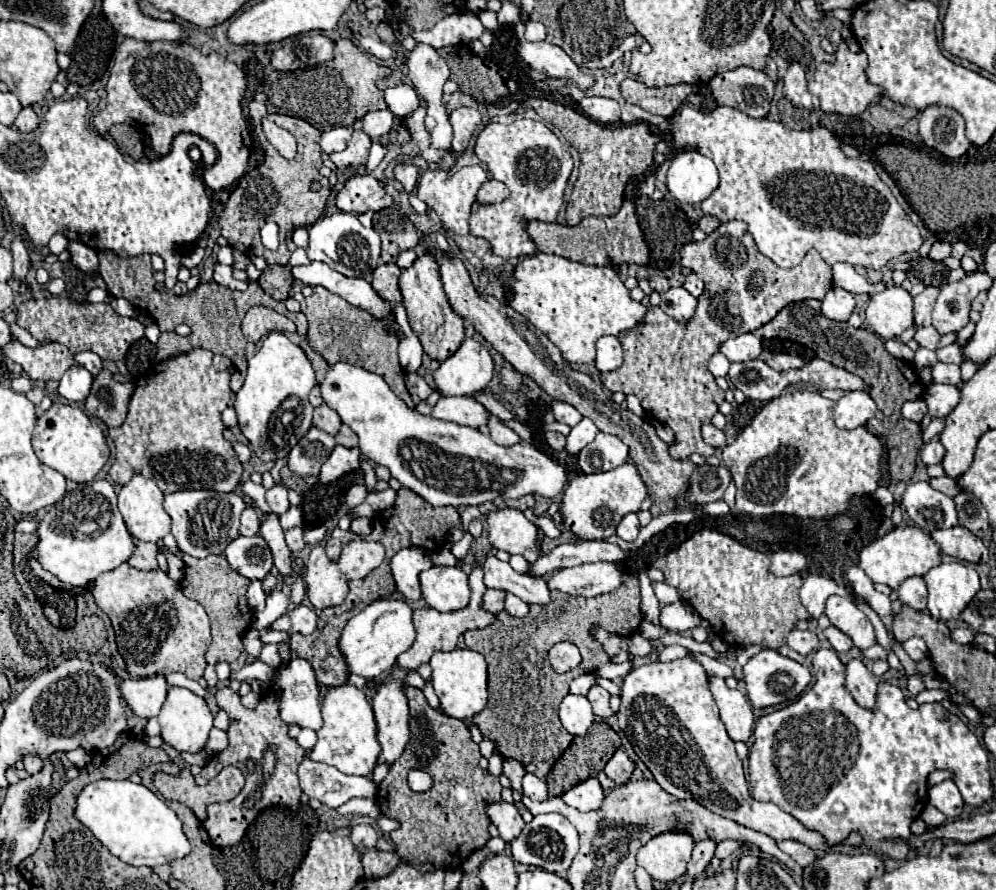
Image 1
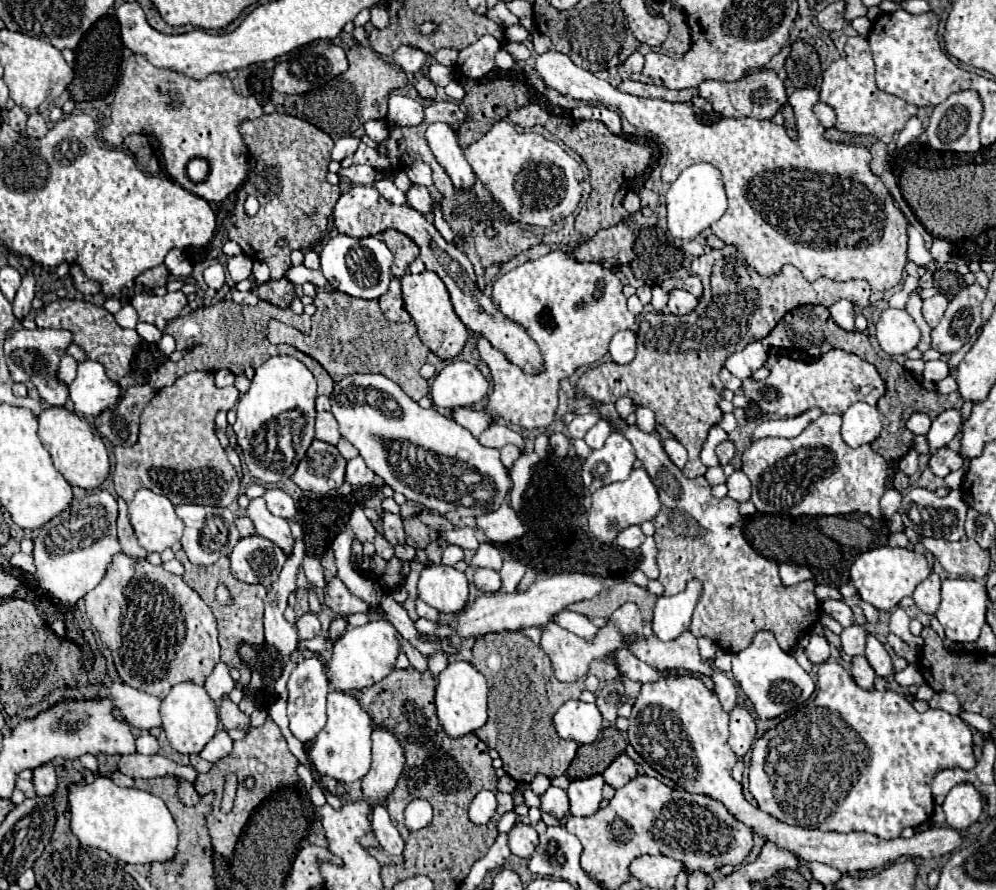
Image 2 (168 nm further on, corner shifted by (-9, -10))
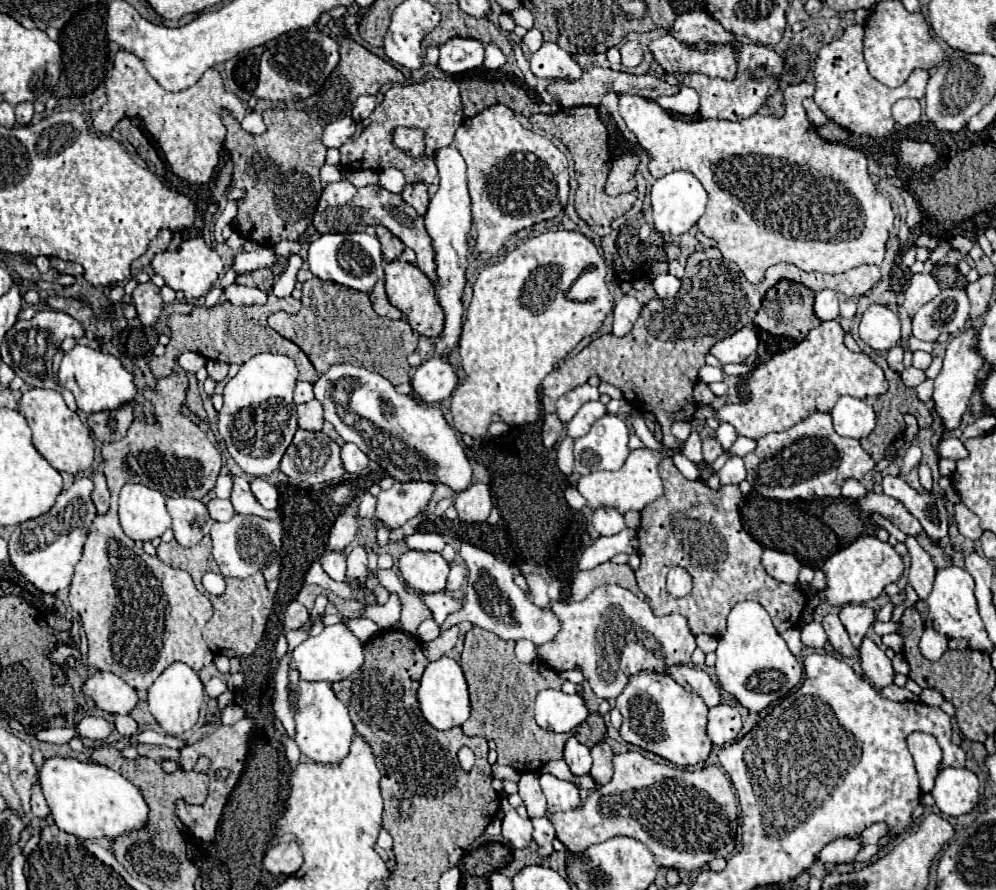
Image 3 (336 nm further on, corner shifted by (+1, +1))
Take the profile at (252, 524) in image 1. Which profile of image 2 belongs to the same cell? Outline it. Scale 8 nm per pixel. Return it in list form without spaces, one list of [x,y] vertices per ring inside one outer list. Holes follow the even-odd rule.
[[[239,516],[239,518],[237,518],[237,528],[239,528],[239,534],[241,534],[243,538],[255,534],[255,526],[253,526],[253,520],[251,520],[249,516]]]

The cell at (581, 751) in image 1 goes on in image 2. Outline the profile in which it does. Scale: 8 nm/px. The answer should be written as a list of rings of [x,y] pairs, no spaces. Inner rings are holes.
[[[605,728],[599,732],[597,740],[587,746],[579,746],[575,760],[567,768],[567,778],[569,780],[581,780],[581,778],[591,778],[595,774],[603,774],[605,768],[625,752],[627,742],[623,740],[621,732],[617,728]]]

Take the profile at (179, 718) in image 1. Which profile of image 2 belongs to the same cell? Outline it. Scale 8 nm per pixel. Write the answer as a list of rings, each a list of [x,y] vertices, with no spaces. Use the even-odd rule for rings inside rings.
[[[181,682],[171,688],[161,704],[161,718],[169,744],[181,754],[199,754],[205,744],[215,736],[219,724],[215,702],[209,698],[203,686],[197,686],[193,682]]]

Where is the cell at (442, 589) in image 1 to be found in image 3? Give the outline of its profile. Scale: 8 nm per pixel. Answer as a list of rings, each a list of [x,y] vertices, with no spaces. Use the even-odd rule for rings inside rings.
[[[415,549],[403,553],[397,561],[397,567],[405,585],[417,593],[443,591],[449,573],[449,563],[439,553],[425,553]]]

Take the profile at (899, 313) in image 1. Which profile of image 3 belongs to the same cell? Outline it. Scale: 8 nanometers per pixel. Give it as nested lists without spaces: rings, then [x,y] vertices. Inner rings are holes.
[[[869,305],[859,323],[859,337],[875,351],[887,351],[901,339],[899,317],[885,305]]]

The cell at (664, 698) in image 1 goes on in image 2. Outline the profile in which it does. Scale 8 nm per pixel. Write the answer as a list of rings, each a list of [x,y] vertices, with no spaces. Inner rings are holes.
[[[663,678],[657,682],[649,682],[641,686],[637,700],[633,704],[633,712],[629,716],[629,742],[637,750],[637,754],[661,776],[673,780],[689,794],[705,794],[713,800],[719,800],[727,812],[749,826],[759,838],[769,840],[781,850],[793,852],[797,858],[809,862],[823,862],[837,870],[857,872],[857,870],[875,870],[883,868],[899,858],[937,858],[957,850],[963,844],[963,836],[955,828],[929,828],[917,832],[913,838],[895,838],[881,840],[867,832],[823,832],[823,830],[807,830],[801,826],[791,826],[787,822],[777,820],[775,816],[759,810],[749,804],[743,796],[743,784],[731,776],[731,770],[737,762],[737,754],[729,748],[729,714],[723,710],[721,702],[713,692],[709,692],[695,678]]]

